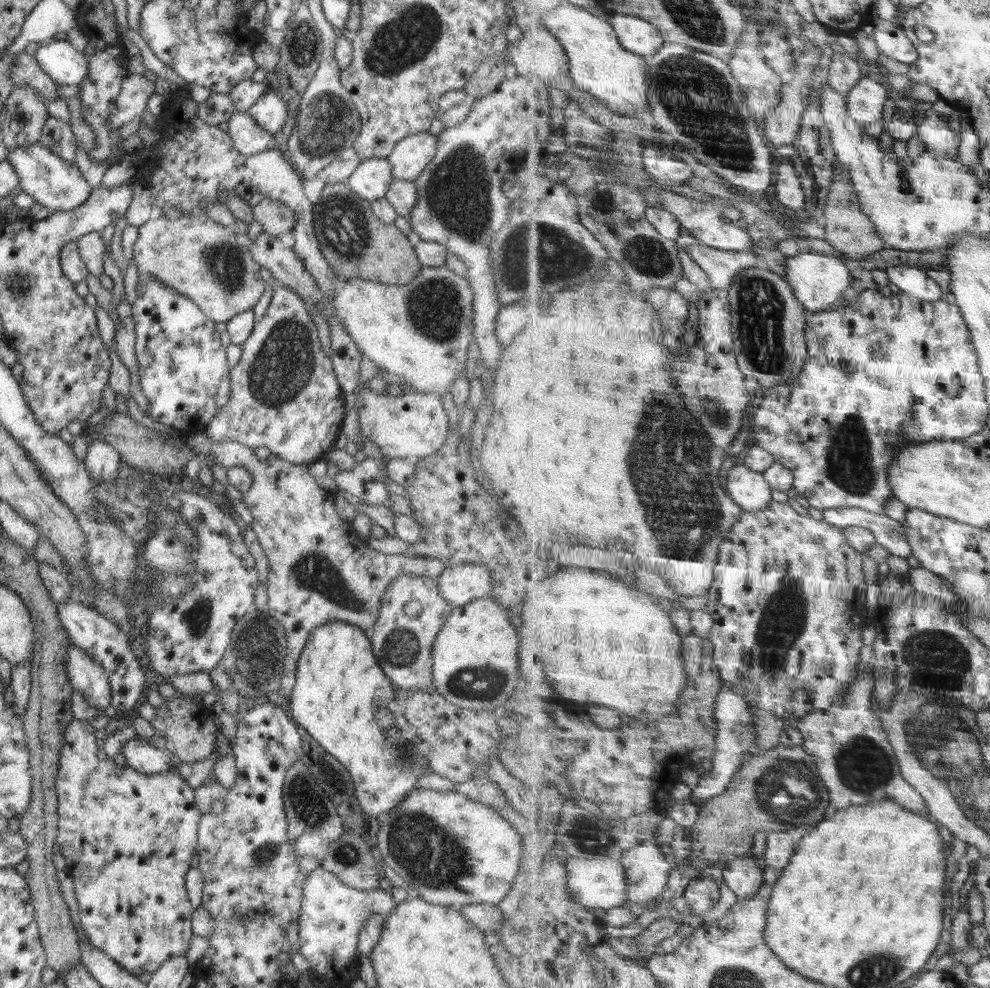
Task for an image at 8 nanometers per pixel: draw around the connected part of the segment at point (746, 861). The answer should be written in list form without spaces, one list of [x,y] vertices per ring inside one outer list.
[[[752,856],[736,857],[723,872],[727,885],[740,899],[756,897],[766,883],[764,868]]]

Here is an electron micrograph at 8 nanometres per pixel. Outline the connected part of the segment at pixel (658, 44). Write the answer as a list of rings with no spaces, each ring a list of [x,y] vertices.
[[[611,14],[609,22],[614,24],[622,45],[630,52],[651,58],[665,46],[665,36],[653,23],[644,18],[628,14]]]

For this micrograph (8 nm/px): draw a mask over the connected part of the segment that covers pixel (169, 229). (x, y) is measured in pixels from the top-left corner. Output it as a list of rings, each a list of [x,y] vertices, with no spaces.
[[[207,215],[150,219],[138,227],[138,238],[128,254],[130,262],[136,265],[139,281],[155,276],[176,293],[194,301],[215,323],[252,309],[265,292],[261,266],[252,258],[248,246],[231,228]]]

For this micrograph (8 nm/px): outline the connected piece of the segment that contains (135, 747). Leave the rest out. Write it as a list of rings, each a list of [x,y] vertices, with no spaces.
[[[133,738],[122,747],[126,765],[144,774],[160,774],[170,771],[173,758],[169,751],[159,749],[144,740]]]

